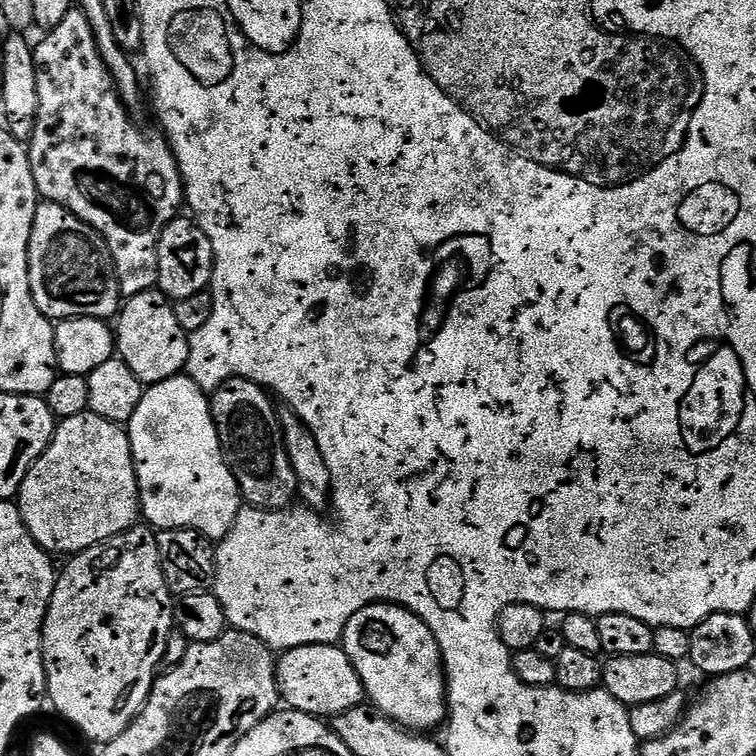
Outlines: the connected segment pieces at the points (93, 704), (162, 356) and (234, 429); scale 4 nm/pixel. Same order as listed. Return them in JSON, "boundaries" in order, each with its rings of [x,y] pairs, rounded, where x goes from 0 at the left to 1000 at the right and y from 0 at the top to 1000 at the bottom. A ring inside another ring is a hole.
{"boundaries":[[[[196,696],[169,698],[159,709],[146,712],[134,720],[126,720],[111,730],[99,731],[95,741],[74,763],[74,779],[69,782],[69,794],[63,798],[63,811],[58,819],[58,843],[53,853],[58,866],[58,890],[61,892],[61,921],[69,931],[112,974],[116,979],[128,979],[128,985],[143,984],[161,966],[167,966],[175,958],[175,951],[190,938],[190,930],[201,906],[209,893],[212,873],[217,869],[222,840],[230,835],[230,788],[220,775],[220,765],[214,759],[214,749],[209,738],[209,717],[206,704]]],[[[210,384],[177,389],[163,398],[152,425],[151,443],[157,475],[172,484],[175,493],[192,511],[239,496],[249,485],[250,440],[235,431],[228,403],[229,398]]],[[[319,497],[300,503],[278,524],[282,558],[287,563],[298,611],[302,612],[310,632],[313,634],[319,656],[336,672],[376,675],[393,660],[392,634],[389,622],[384,616],[384,606],[378,606],[378,590],[370,567],[368,540],[366,536],[360,536],[358,528],[361,529],[361,525],[343,508],[337,508],[335,503],[321,503]]]]}

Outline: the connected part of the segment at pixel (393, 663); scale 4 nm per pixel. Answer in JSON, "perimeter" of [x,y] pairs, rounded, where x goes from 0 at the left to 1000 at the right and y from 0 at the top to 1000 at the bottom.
{"perimeter":[[[507,796],[485,799],[455,831],[452,856],[468,886],[474,886],[481,919],[497,940],[557,971],[589,956],[587,876],[563,823],[541,804]]]}

